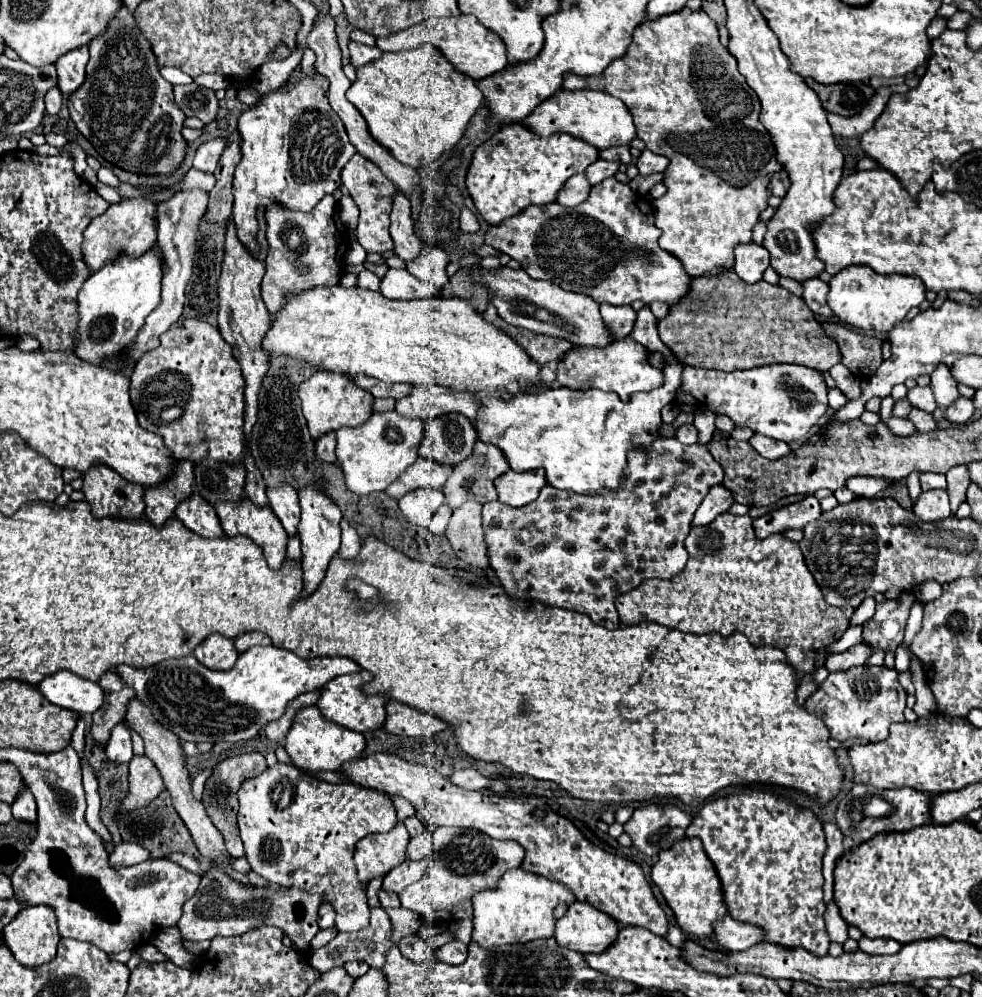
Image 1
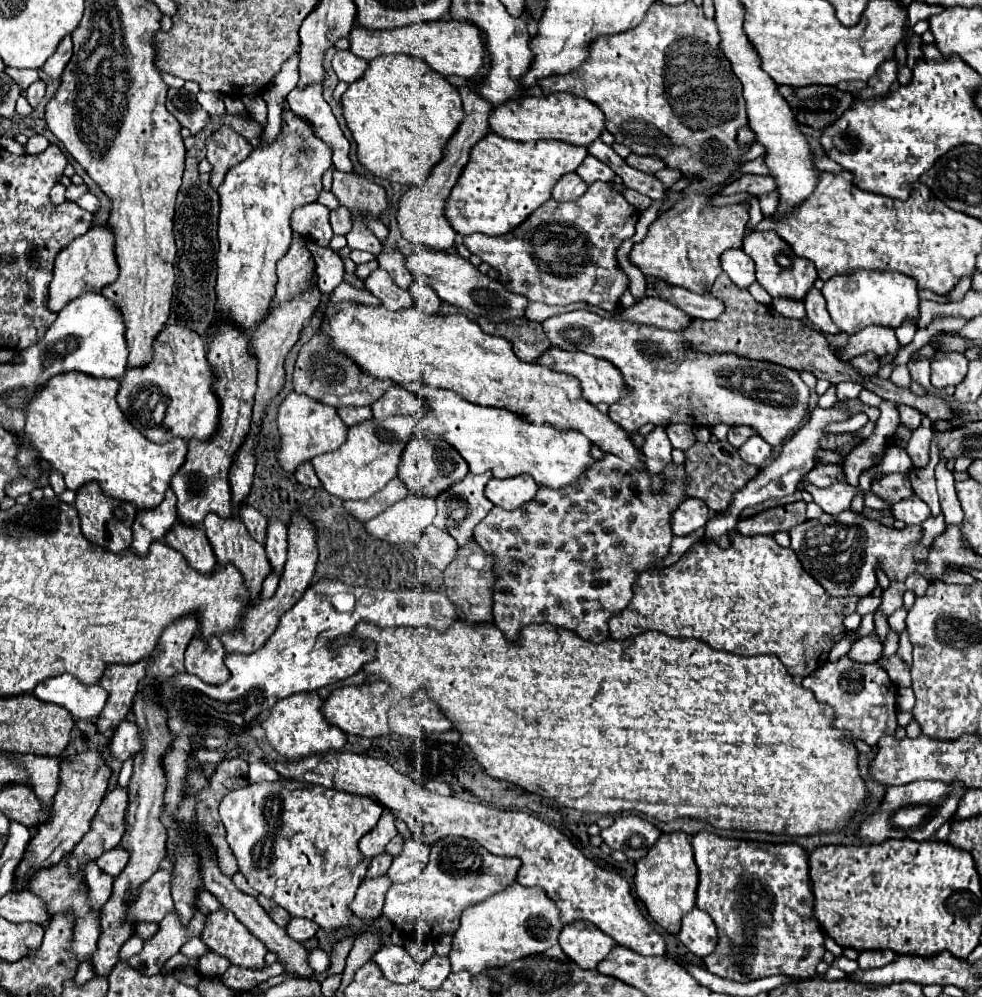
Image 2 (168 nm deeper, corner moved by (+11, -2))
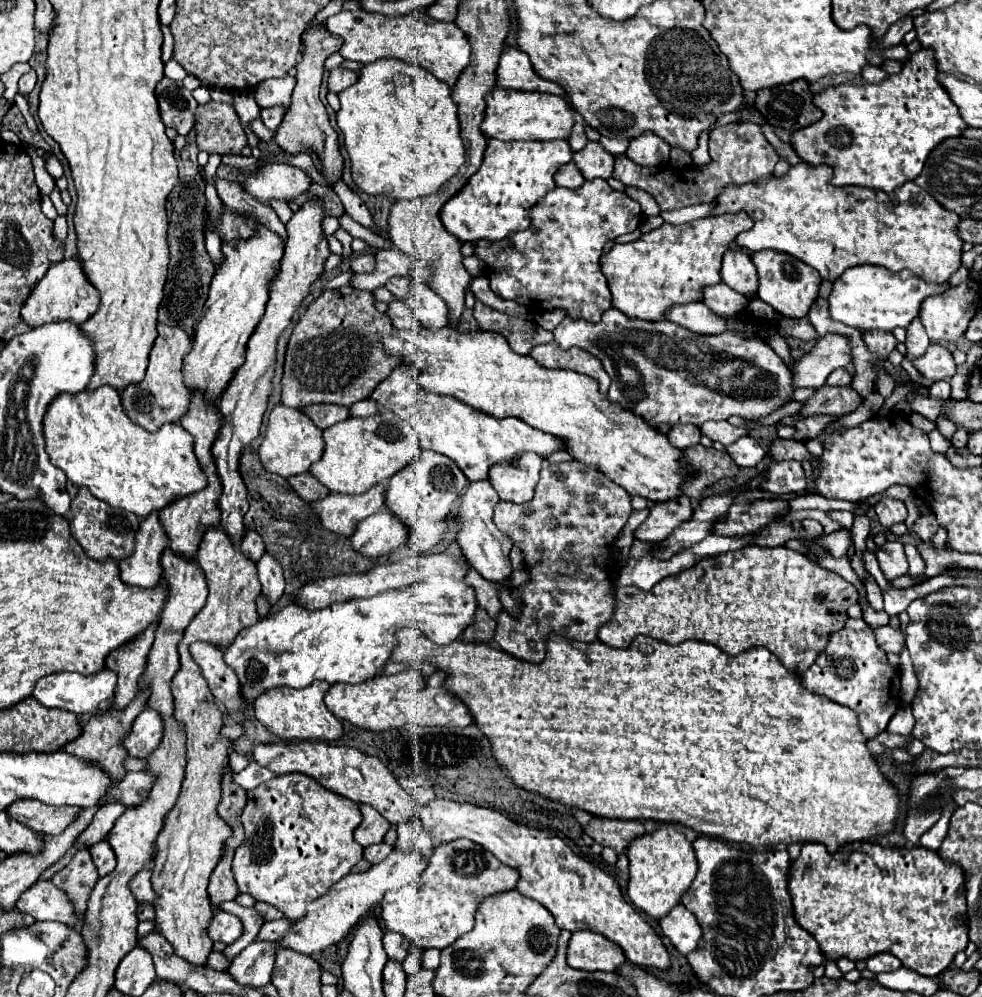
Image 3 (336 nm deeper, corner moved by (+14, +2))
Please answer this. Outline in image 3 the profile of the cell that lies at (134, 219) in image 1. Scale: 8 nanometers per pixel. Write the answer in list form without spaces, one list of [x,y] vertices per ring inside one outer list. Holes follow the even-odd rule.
[[[64,259],[52,265],[52,269],[48,269],[44,279],[30,293],[20,315],[22,315],[22,321],[30,327],[40,327],[54,321],[70,321],[74,325],[82,325],[98,309],[98,295],[100,293],[96,293],[94,287],[84,277],[84,271],[80,269],[78,259]]]

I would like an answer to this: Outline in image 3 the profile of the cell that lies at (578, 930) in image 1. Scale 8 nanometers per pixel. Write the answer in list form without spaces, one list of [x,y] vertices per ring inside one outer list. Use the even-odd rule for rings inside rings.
[[[592,931],[572,933],[568,943],[568,965],[582,971],[616,973],[626,963],[618,945]]]

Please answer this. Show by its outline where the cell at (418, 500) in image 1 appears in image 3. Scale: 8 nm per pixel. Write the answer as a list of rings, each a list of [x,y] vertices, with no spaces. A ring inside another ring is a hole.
[[[384,509],[356,525],[356,531],[352,535],[352,549],[364,557],[376,559],[390,555],[396,547],[404,545],[406,535],[408,529],[404,529],[404,525],[400,525],[400,521],[396,521],[392,513]]]

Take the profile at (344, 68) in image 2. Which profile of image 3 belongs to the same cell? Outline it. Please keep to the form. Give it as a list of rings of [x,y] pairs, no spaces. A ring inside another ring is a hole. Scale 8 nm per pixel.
[[[336,67],[336,69],[330,71],[328,91],[330,93],[340,93],[340,91],[348,89],[350,85],[354,85],[356,79],[358,79],[356,71],[350,71],[350,69],[344,69],[344,67]]]

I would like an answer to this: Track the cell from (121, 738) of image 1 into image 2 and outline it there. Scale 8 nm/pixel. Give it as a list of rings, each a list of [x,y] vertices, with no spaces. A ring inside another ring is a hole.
[[[121,721],[111,737],[109,751],[111,751],[111,757],[117,761],[125,761],[133,757],[137,751],[141,751],[139,727],[131,721]]]

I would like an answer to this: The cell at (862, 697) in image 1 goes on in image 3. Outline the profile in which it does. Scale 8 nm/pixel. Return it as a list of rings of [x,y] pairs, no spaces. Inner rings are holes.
[[[844,627],[842,631],[830,633],[828,645],[818,653],[814,665],[802,675],[802,683],[812,693],[854,709],[858,713],[862,733],[868,739],[886,731],[888,721],[900,707],[900,671],[888,663],[886,653],[878,647],[870,627],[862,631]]]

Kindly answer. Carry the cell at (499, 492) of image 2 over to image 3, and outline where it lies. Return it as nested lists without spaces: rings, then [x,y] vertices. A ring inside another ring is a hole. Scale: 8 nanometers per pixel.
[[[520,453],[516,463],[496,463],[490,469],[490,485],[496,489],[500,499],[510,503],[526,503],[534,497],[538,473],[544,457],[536,453]]]

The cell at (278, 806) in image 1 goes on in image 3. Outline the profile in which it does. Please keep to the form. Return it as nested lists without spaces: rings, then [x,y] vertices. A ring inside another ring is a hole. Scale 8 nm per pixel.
[[[302,773],[280,775],[256,789],[248,791],[248,801],[242,813],[242,823],[246,829],[244,843],[236,849],[232,859],[232,873],[236,877],[238,889],[252,895],[256,901],[264,901],[280,909],[288,919],[304,917],[306,905],[328,893],[328,889],[346,877],[350,869],[362,859],[362,845],[352,837],[354,829],[360,825],[362,815],[354,801],[340,797],[324,789],[318,781]]]

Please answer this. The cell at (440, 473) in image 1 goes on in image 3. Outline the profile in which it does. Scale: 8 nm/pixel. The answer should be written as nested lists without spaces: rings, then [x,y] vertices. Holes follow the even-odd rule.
[[[384,483],[374,485],[362,495],[334,495],[312,503],[312,511],[320,525],[336,535],[350,537],[358,521],[384,509]]]

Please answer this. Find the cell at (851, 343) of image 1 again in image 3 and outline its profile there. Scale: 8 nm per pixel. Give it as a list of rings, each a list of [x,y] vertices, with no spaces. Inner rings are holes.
[[[866,331],[864,333],[864,343],[880,359],[886,359],[896,349],[896,337],[888,331]]]

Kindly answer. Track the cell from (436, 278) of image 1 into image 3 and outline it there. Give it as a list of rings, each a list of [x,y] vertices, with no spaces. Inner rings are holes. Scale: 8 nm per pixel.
[[[412,285],[406,300],[411,311],[416,313],[418,321],[426,329],[442,329],[444,325],[448,325],[448,307],[444,299],[432,293],[426,285]]]

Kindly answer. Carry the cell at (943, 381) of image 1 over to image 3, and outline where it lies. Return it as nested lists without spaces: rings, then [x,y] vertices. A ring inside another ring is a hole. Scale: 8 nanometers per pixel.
[[[916,317],[916,321],[912,321],[912,325],[908,325],[906,331],[908,331],[908,337],[906,337],[908,353],[906,353],[906,357],[912,361],[912,359],[924,355],[926,347],[930,345],[930,339],[926,335],[926,329],[924,329],[920,317]]]

